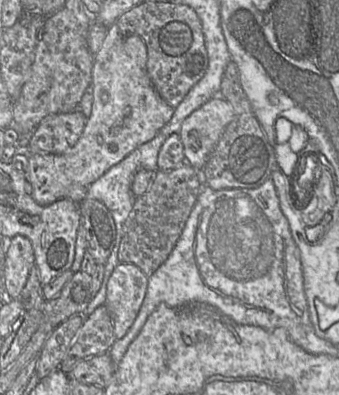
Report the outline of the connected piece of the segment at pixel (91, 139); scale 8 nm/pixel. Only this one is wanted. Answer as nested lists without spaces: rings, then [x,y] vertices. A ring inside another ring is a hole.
[[[117,24],[107,28],[102,46],[93,57],[92,110],[77,143],[62,154],[28,155],[26,178],[36,203],[47,206],[65,198],[72,185],[88,187],[169,122],[174,108],[156,91],[146,62],[146,45],[139,36],[122,34]]]

